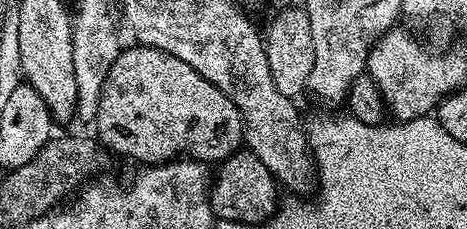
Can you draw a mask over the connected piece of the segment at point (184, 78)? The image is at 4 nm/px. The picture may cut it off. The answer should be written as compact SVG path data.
M132 43L129 49L128 46L121 48L118 59L114 59L98 99L94 128L103 148L105 145L144 165L159 165L180 158L219 163L237 152L244 139L244 121L238 107L234 107L232 100L222 95L214 83L202 79L202 75L198 75L190 63L182 63L182 59L174 59L174 55L166 51L139 43Z

